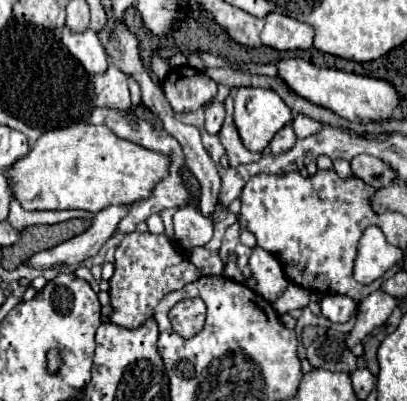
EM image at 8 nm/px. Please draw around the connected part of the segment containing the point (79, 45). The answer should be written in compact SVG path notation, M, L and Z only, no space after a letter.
M68 28L62 32L62 44L68 48L68 52L84 66L88 74L104 74L108 68L106 52L100 48L100 40L96 40L96 32L88 30L82 34L72 34Z

